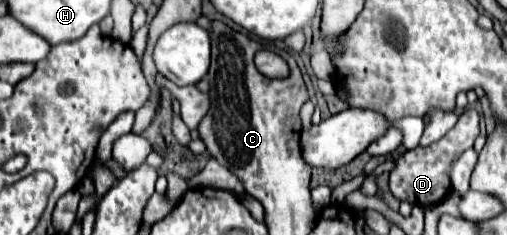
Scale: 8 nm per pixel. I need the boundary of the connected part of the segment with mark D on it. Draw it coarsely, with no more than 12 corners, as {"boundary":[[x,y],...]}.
{"boundary":[[467,109],[443,139],[397,157],[389,189],[423,209],[453,191],[451,165],[479,135]]}

